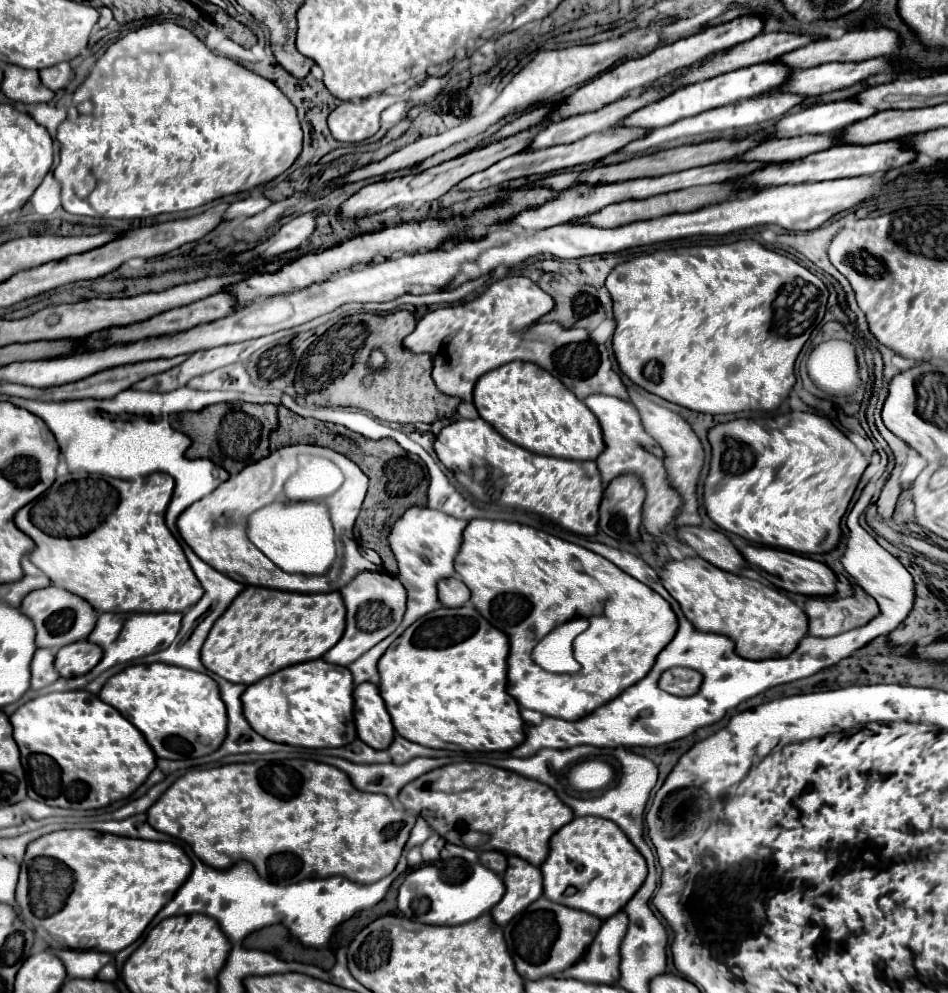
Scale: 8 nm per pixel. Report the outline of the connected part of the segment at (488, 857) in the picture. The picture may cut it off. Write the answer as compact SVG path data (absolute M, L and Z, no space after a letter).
M482 851L478 855L478 859L480 859L480 863L484 867L490 867L490 871L494 871L498 875L502 875L506 871L506 865L508 865L506 857L502 853L498 853L498 851Z

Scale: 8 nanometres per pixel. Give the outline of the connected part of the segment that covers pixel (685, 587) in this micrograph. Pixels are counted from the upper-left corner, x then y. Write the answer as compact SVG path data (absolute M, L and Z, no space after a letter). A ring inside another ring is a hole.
M688 557L684 561L668 561L660 573L662 585L666 591L680 603L684 609L686 619L704 633L720 633L730 637L736 643L736 653L746 659L774 659L774 657L786 657L790 655L800 639L808 633L808 617L806 613L792 603L786 595L782 595L778 589L762 585L760 581L752 581L748 577L740 577L728 571L722 571L714 567L712 563L704 561L702 557Z

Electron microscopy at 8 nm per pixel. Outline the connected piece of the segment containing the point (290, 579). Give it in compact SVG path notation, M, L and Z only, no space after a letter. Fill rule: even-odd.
M290 445L290 447L282 447L274 453L270 453L268 457L260 459L258 463L252 463L250 467L242 469L238 475L234 475L228 481L224 481L222 485L218 485L210 495L202 497L194 505L190 505L178 517L178 531L180 531L182 539L192 547L192 551L200 559L206 559L206 563L210 563L210 567L214 567L220 573L226 573L234 581L240 581L240 583L246 583L246 585L256 585L256 587L280 589L280 591L296 591L296 593L340 591L346 583L350 583L350 579L354 579L354 575L358 575L362 571L368 571L368 569L378 569L376 565L372 565L370 561L366 561L362 557L362 553L358 549L358 543L352 535L354 521L356 521L356 517L360 513L360 507L362 507L362 501L366 497L366 489L368 489L368 477L348 457L336 453L334 449L326 449L326 447L318 447L318 445ZM308 451L314 451L314 455L326 457L332 463L336 463L342 469L344 477L346 477L346 489L338 489L334 495L330 495L330 501L326 501L330 521L332 521L332 527L334 527L334 535L336 535L336 541L338 541L338 555L336 555L334 563L330 565L330 571L326 571L326 575L290 575L290 573L282 571L280 567L276 567L248 539L248 535L242 533L244 531L242 519L246 519L254 511L266 507L268 503L276 503L276 501L288 503L288 499L284 495L284 483L296 471L298 453L308 453ZM226 513L232 513L236 517L236 521L230 527L216 527L214 525L216 517L226 515Z

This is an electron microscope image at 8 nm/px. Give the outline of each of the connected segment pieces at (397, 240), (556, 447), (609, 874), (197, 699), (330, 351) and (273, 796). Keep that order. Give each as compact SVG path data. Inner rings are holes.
M546 187L540 189L526 189L526 191L518 191L514 195L510 195L508 201L492 207L492 209L484 209L474 213L472 217L454 217L454 219L424 219L418 223L400 223L396 227L386 227L378 233L368 233L368 235L360 235L356 239L350 239L346 243L334 245L328 251L320 251L316 255L304 255L300 259L296 259L294 263L284 265L278 273L274 275L252 275L250 279L244 279L242 283L236 283L232 287L228 287L226 291L232 293L240 305L248 305L252 299L256 297L270 297L270 295L280 295L280 293L288 293L290 289L298 289L298 287L308 287L310 283L320 283L330 279L332 275L340 273L340 271L348 271L356 265L368 265L374 261L384 261L384 259L394 259L400 257L404 253L418 253L418 251L434 251L440 249L446 241L460 241L460 239L478 239L484 237L488 233L490 227L500 225L502 221L512 219L516 213L520 213L522 209L528 207L538 207L540 203L552 199L554 195L560 195L564 191L552 191Z
M512 361L482 375L474 387L474 405L502 437L548 457L590 461L604 451L604 435L594 413L546 369Z
M574 817L550 839L550 853L540 867L544 875L544 897L608 919L622 911L646 879L646 861L628 837L608 819Z
M164 663L130 665L118 675L108 679L108 683L100 691L100 699L118 709L120 715L126 717L146 737L154 753L162 759L190 759L214 753L222 745L222 739L226 737L226 725L228 725L226 705L220 697L218 683L206 673Z
M394 311L386 315L358 313L340 319L302 353L294 377L298 397L310 405L358 407L370 411L382 421L434 423L444 417L450 419L456 413L460 399L442 395L436 389L430 377L432 359L428 355L414 355L402 347L402 339L410 335L414 327L416 319L410 311ZM372 349L380 349L386 355L388 365L384 371L370 371L366 367ZM338 371L344 371L344 379L330 381Z
M284 759L284 761L252 761L252 763L234 763L234 765L224 765L224 767L214 767L214 769L202 769L202 771L188 771L186 775L182 775L180 779L176 779L166 791L164 795L146 811L148 815L148 823L156 829L162 831L170 837L176 837L184 843L188 843L194 851L194 855L214 867L214 869L230 869L234 863L240 861L248 861L254 865L254 869L258 871L258 875L262 875L266 881L274 883L274 885L290 885L290 883L298 883L304 879L322 879L322 877L334 877L334 875L342 875L354 883L374 883L386 875L390 875L402 855L404 843L410 837L410 831L414 827L416 817L412 813L394 809L394 805L390 803L390 799L386 795L374 795L374 793L364 793L358 791L348 775L344 771L340 771L338 767L326 765L326 763L316 763L310 759Z

